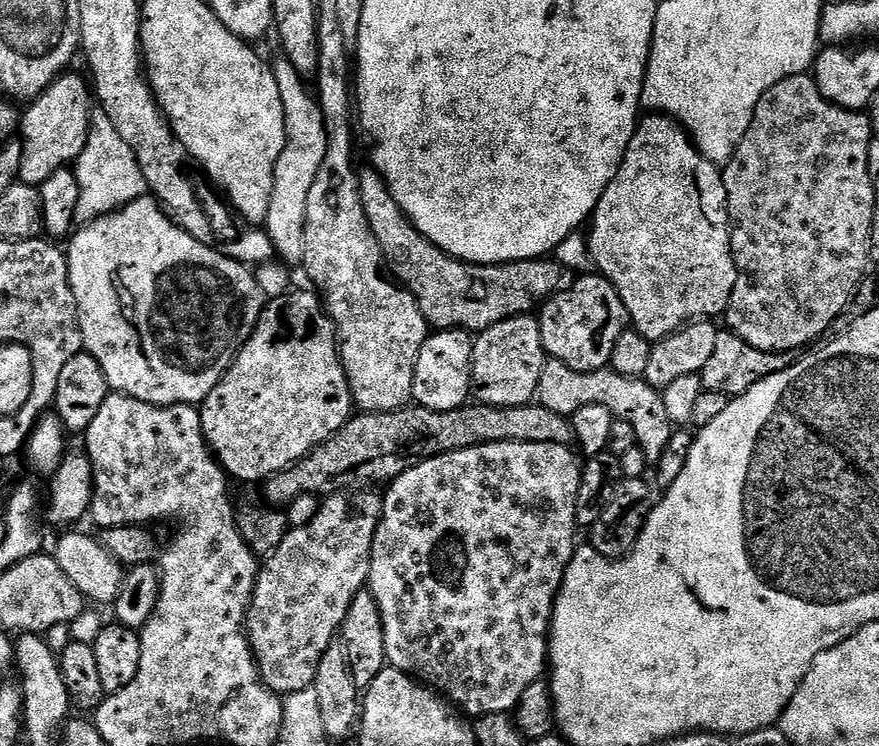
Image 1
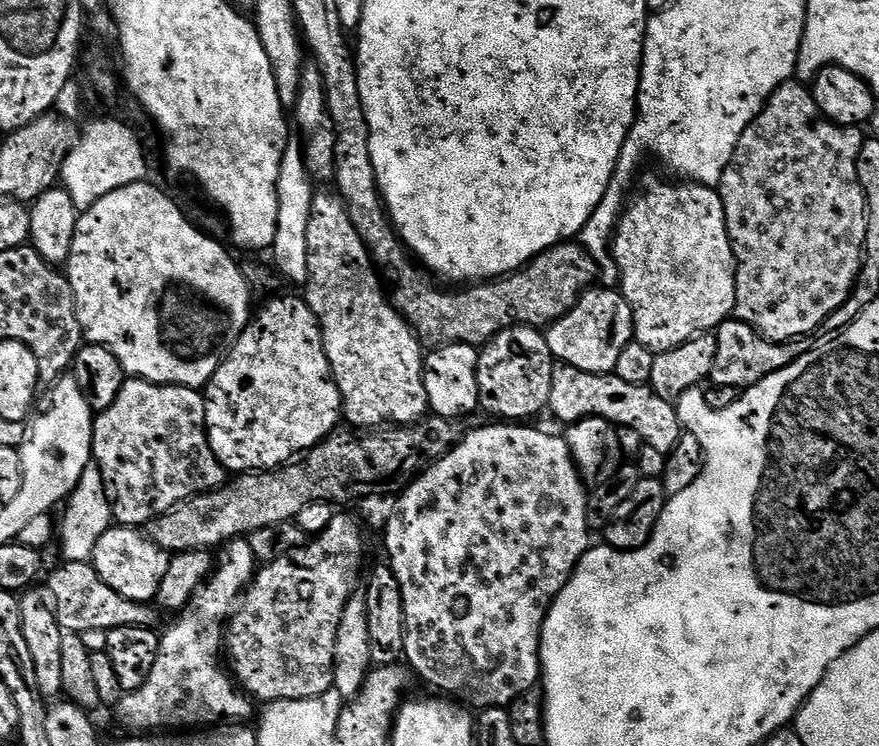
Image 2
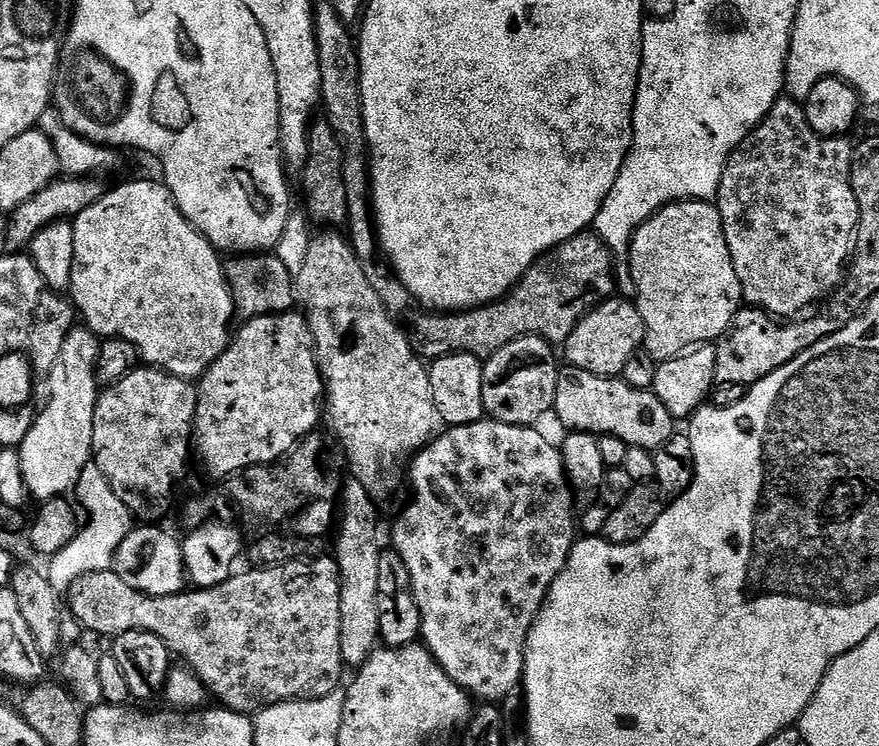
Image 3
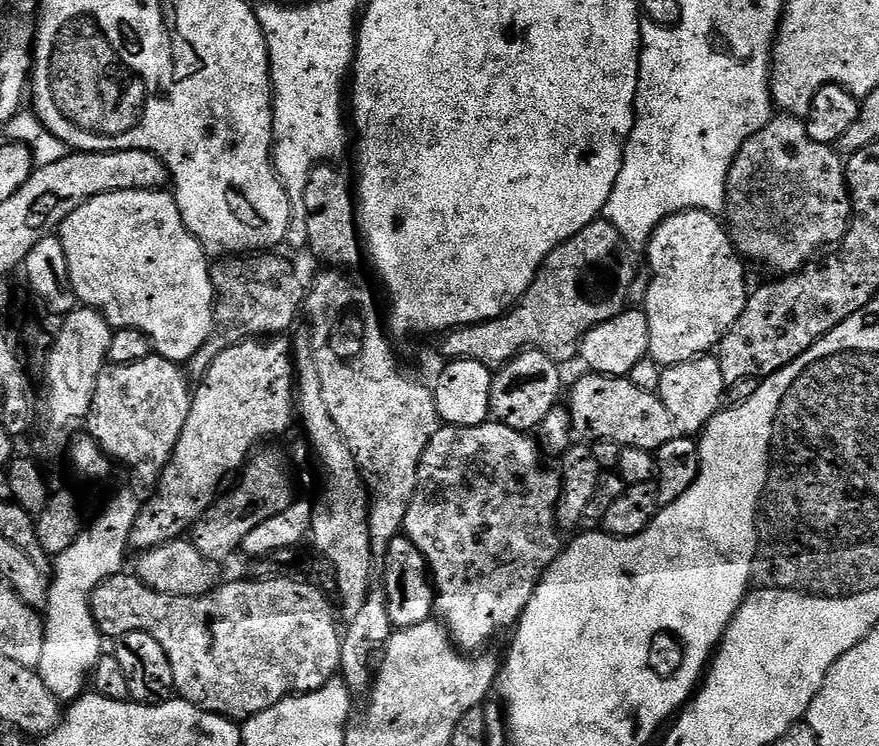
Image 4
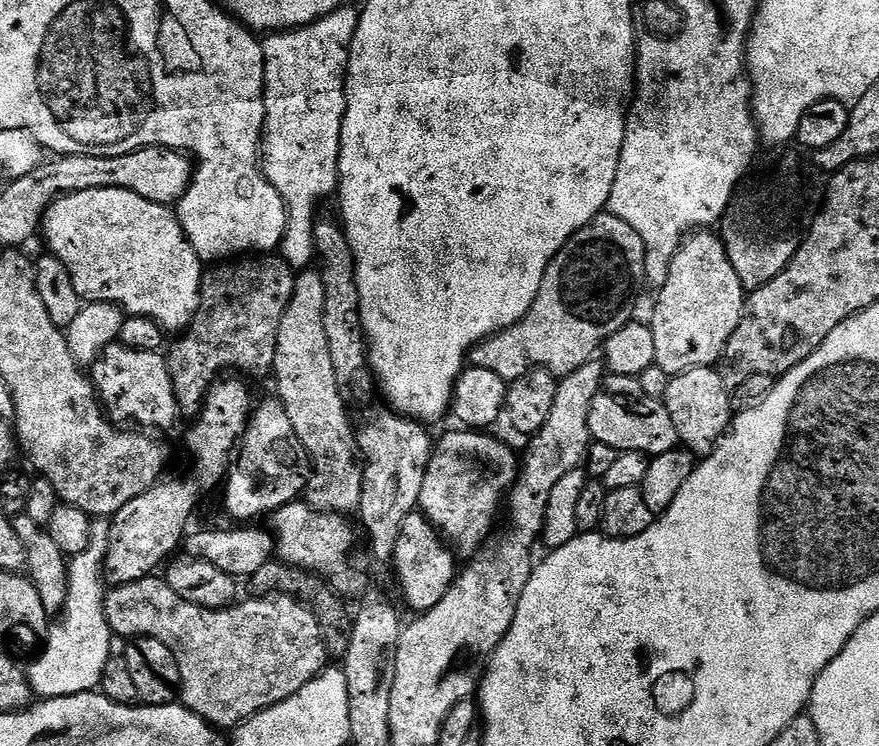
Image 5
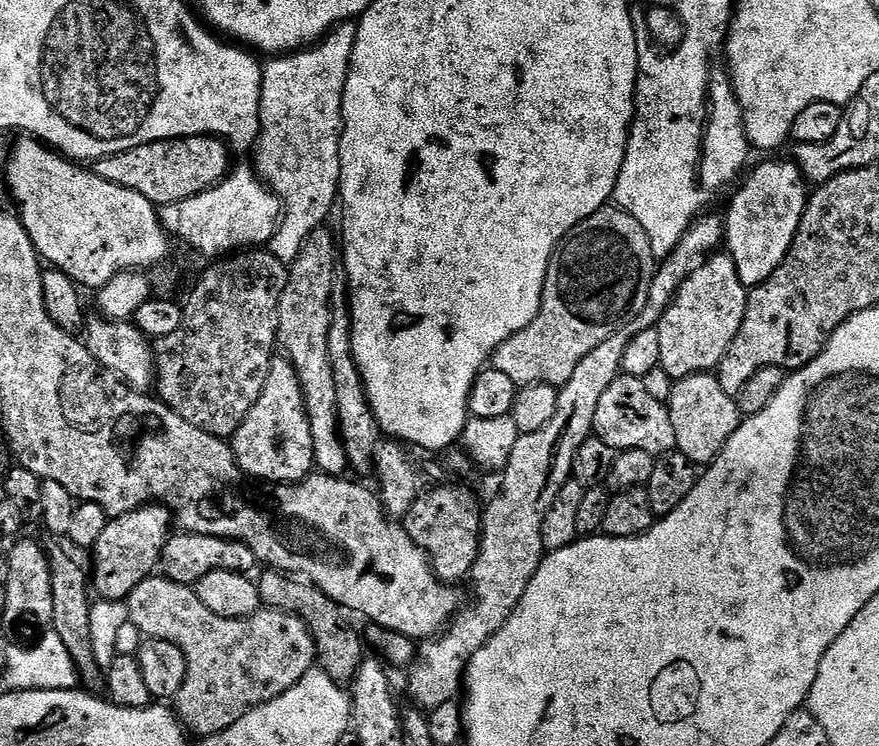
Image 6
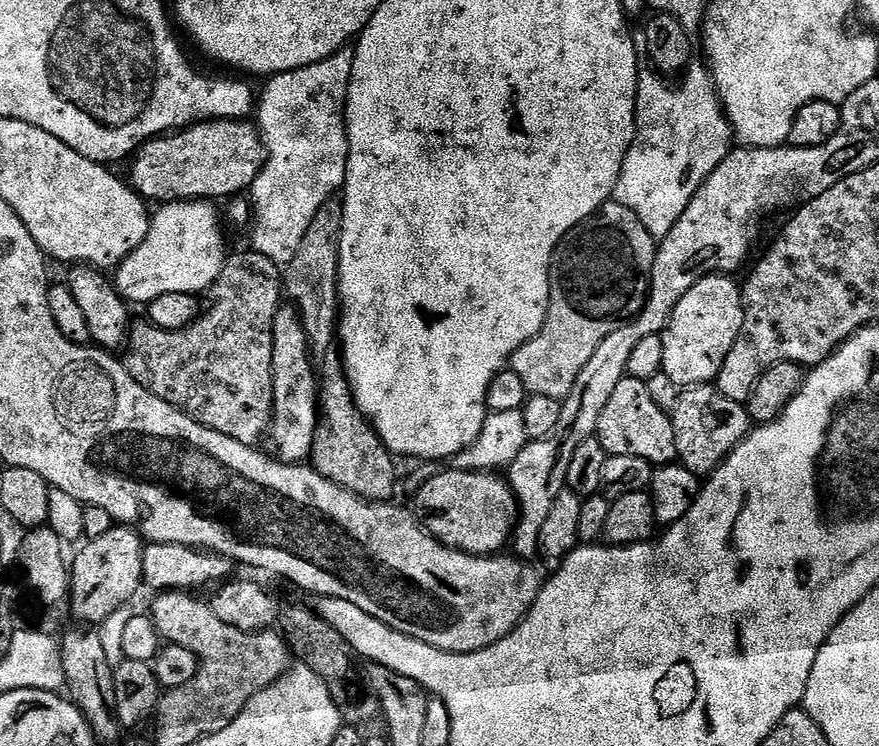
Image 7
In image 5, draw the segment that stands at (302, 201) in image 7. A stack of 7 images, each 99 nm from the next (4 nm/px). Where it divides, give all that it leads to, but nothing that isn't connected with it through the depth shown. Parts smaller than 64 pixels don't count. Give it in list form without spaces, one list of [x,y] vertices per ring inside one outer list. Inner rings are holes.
[[[355,7],[339,8],[320,20],[289,32],[273,32],[263,37],[264,45],[264,135],[262,137],[262,167],[264,177],[278,190],[288,211],[284,237],[278,249],[281,260],[293,270],[304,270],[313,263],[313,225],[320,200],[337,191],[340,182],[340,135],[346,114],[344,77],[348,67],[348,51],[356,37],[360,13]]]

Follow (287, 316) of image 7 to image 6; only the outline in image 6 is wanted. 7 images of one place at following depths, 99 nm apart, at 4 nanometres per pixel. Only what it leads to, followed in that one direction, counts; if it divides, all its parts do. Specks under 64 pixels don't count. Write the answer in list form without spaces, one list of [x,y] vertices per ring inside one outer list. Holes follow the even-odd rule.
[[[273,355],[266,386],[262,386],[262,398],[254,402],[250,414],[246,414],[244,425],[231,436],[230,443],[245,475],[254,476],[265,485],[297,484],[313,475],[316,468],[314,434],[310,434],[310,418],[306,414],[298,374],[287,356]]]

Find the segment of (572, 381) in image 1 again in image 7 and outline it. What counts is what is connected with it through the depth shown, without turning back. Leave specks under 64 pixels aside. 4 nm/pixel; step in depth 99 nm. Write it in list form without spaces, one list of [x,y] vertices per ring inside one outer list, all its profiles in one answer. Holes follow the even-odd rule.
[[[630,375],[618,382],[614,394],[610,394],[610,402],[606,402],[606,410],[602,410],[598,418],[595,437],[600,440],[608,456],[630,454],[634,458],[646,458],[654,466],[671,464],[679,457],[671,415],[663,412],[654,403],[654,398],[650,398],[645,381],[635,380]]]

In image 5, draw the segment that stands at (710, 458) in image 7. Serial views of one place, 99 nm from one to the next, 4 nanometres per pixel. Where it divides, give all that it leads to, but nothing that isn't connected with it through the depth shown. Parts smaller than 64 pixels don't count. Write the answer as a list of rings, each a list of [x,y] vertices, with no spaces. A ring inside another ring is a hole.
[[[715,367],[686,370],[671,377],[663,402],[666,410],[670,410],[670,418],[674,418],[674,430],[678,430],[680,444],[693,454],[711,452],[734,420],[733,397]]]

